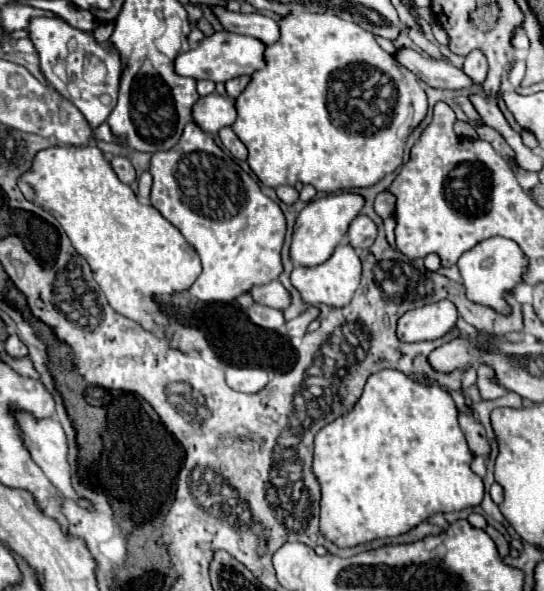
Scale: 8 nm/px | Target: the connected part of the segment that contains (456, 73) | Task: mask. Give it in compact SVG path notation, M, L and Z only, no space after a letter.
M400 47L394 53L394 59L404 65L408 71L412 71L420 81L434 89L470 89L472 83L468 83L468 77L462 69L456 69L454 65L448 65L444 61L436 61L430 57L422 57L418 51Z

